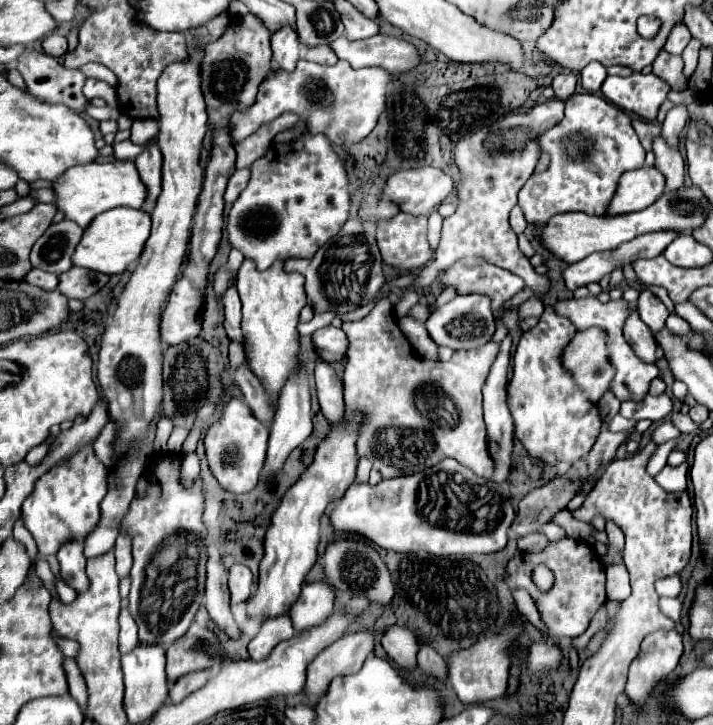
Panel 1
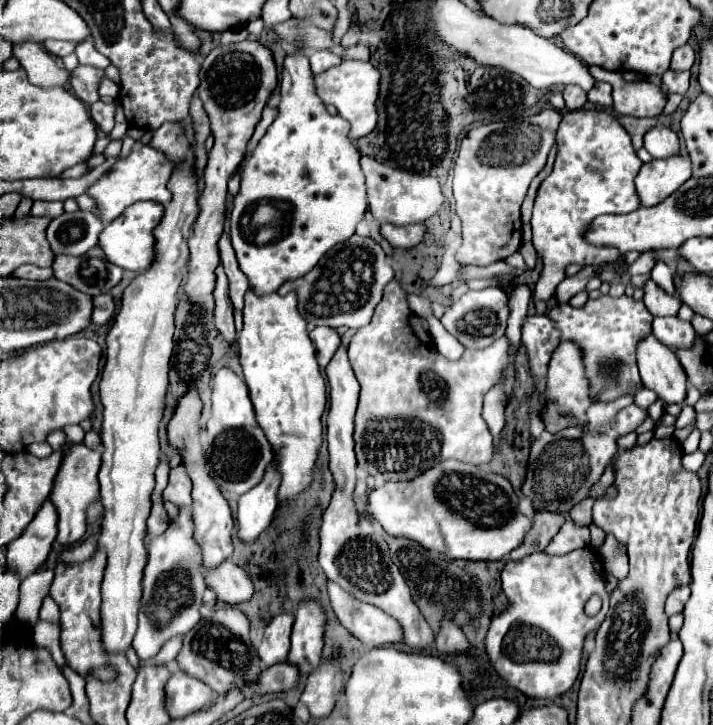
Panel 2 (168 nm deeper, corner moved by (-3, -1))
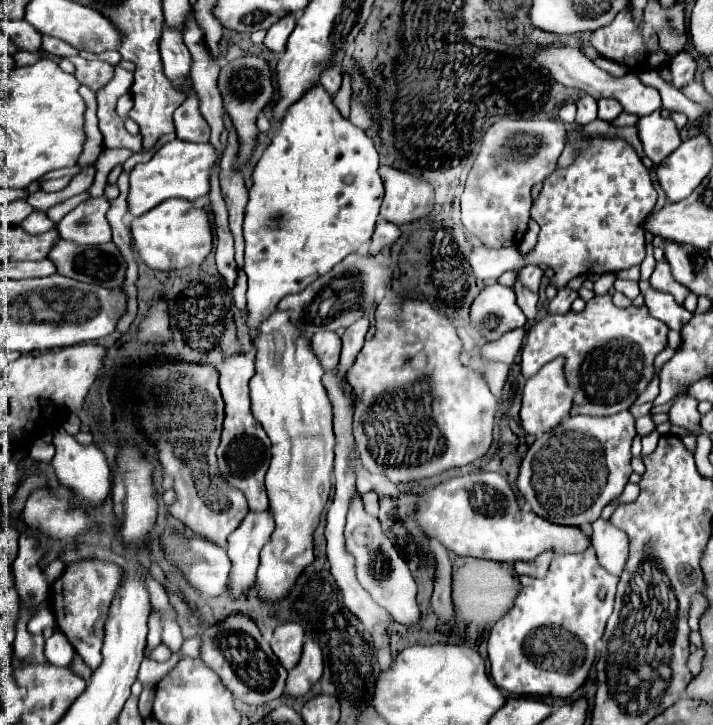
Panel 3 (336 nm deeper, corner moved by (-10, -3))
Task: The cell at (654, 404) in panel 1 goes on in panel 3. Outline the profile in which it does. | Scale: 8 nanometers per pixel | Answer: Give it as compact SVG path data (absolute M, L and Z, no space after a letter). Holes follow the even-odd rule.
M629 410L615 416L567 416L559 426L541 434L525 454L519 468L519 492L537 516L565 526L593 524L601 510L617 498L631 476L631 442L637 436ZM597 442L603 450L605 470L597 466Z

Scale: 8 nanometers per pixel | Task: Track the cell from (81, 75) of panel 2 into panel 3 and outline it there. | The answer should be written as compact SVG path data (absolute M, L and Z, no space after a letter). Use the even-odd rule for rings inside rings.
M75 56L71 58L71 62L75 64L75 78L91 88L93 92L99 92L103 86L107 86L113 78L113 66L107 64L107 62L101 62L101 60L83 60L81 56Z

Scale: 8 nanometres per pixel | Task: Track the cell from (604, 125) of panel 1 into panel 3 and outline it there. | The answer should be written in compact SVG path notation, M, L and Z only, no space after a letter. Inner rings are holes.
M577 128L567 134L567 144L575 148L573 164L567 168L557 168L547 180L543 180L541 194L537 202L533 202L533 208L531 208L531 218L541 226L537 246L525 258L519 254L517 248L499 248L499 250L489 250L483 246L473 248L467 260L477 280L499 278L503 272L519 270L521 266L527 266L527 264L543 264L555 272L549 284L559 290L567 286L567 282L575 276L625 270L643 262L645 232L639 228L639 222L643 222L643 218L649 216L657 204L657 190L653 188L649 168L643 166L633 146L627 144L619 136L609 138L609 136L599 136L599 134L583 134Z

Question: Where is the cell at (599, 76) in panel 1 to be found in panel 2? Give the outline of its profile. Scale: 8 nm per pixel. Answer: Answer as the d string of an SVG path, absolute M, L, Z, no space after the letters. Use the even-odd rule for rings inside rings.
M596 82L594 88L588 92L588 102L598 108L610 108L612 106L612 86L606 82Z

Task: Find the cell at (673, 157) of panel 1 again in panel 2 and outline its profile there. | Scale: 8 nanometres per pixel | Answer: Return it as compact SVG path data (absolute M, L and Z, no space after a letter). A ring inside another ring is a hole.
M654 126L646 132L644 148L652 158L668 158L678 154L678 136L666 126Z

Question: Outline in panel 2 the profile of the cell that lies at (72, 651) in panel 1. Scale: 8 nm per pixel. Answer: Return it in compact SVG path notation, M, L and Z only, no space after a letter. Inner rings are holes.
M46 596L44 602L42 602L40 618L42 618L42 620L48 620L48 622L58 622L58 618L60 618L58 606L56 606L56 602L54 602L50 596Z

